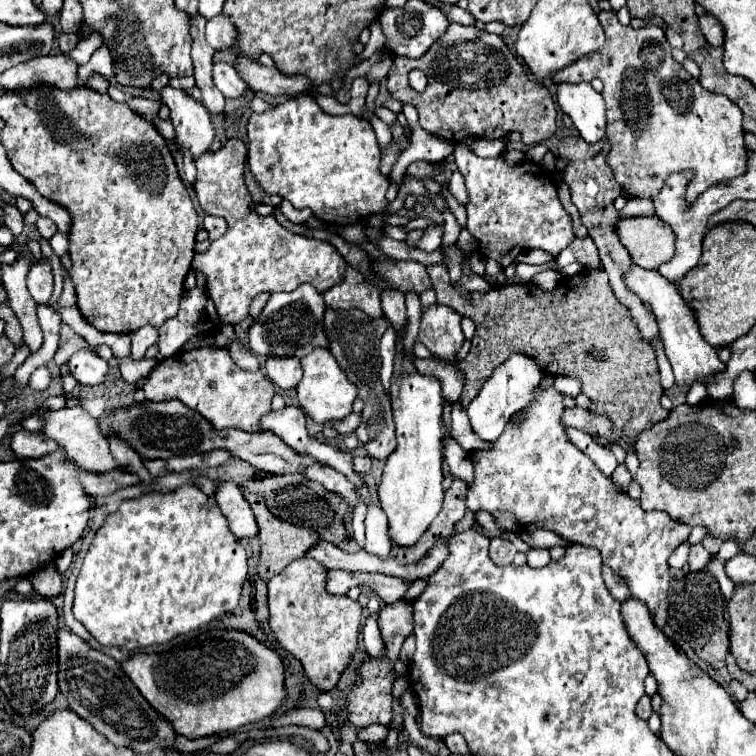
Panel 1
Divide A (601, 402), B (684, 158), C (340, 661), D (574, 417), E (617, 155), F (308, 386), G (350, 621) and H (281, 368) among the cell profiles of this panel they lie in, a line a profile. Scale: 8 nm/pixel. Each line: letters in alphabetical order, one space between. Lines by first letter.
A
B E
C G
D
F
H

